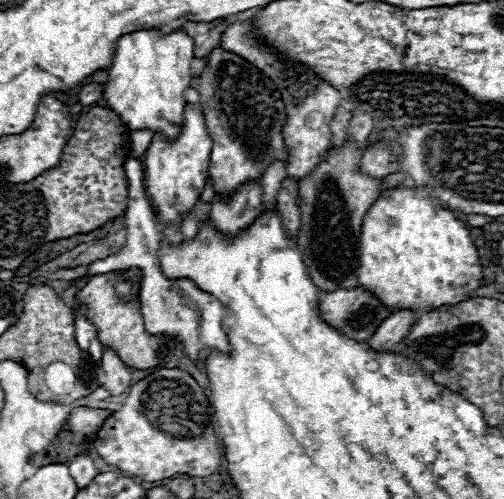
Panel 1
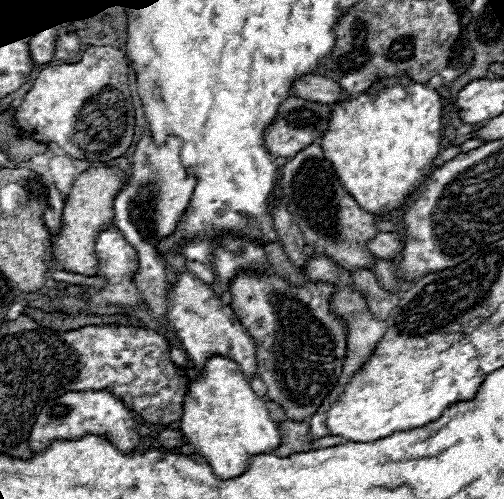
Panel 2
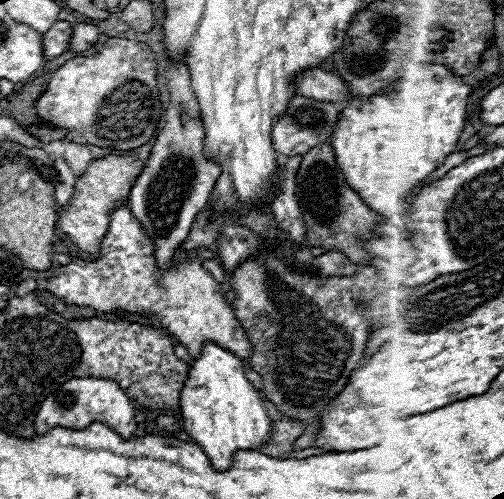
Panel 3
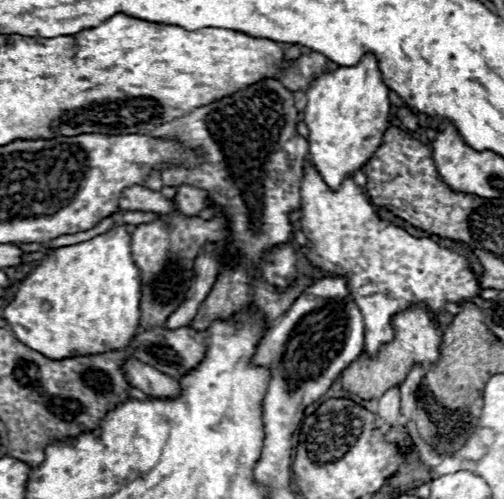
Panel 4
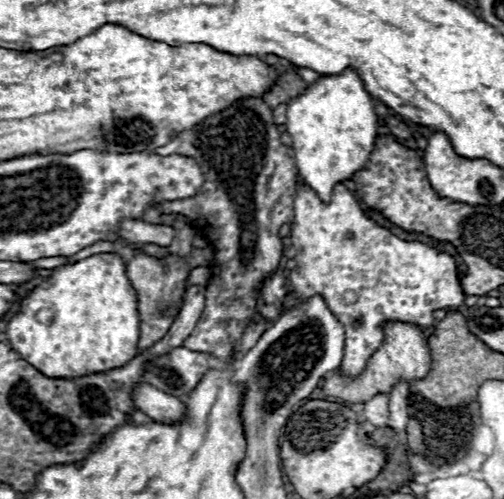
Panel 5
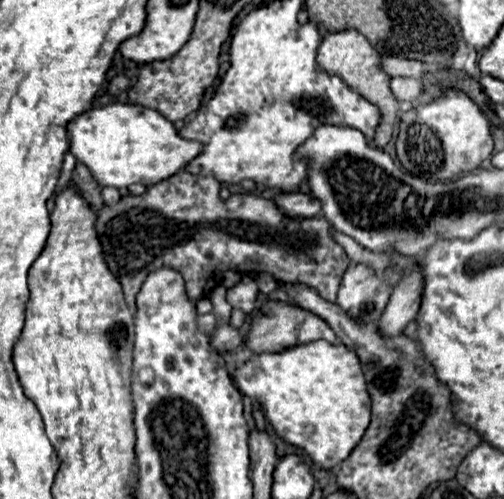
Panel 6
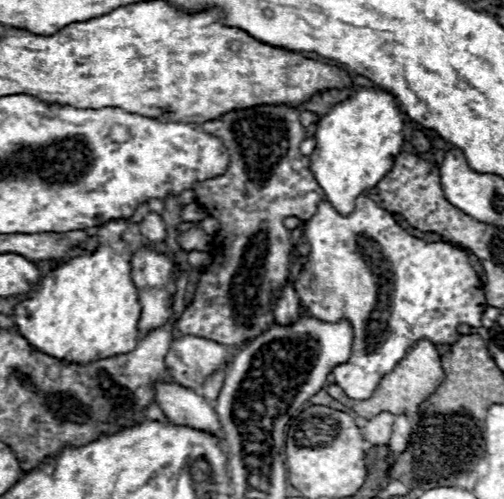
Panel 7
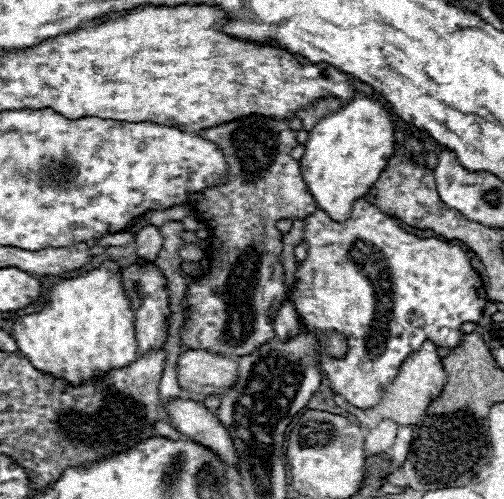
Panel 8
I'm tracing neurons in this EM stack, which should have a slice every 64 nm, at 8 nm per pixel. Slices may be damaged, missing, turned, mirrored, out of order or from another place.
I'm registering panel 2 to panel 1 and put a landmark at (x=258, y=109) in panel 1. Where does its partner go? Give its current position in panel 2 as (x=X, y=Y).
(x=312, y=351)

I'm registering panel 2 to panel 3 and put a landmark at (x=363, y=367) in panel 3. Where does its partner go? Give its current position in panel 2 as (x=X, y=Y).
(x=356, y=364)

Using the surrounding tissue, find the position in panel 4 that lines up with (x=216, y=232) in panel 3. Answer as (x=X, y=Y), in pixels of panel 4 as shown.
(x=291, y=275)

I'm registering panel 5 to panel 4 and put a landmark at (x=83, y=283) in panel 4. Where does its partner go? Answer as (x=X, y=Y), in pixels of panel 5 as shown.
(x=83, y=297)

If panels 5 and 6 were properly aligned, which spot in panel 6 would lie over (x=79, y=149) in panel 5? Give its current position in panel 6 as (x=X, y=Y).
(x=135, y=399)

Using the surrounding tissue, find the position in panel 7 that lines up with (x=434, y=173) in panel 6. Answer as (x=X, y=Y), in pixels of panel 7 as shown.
(x=292, y=439)

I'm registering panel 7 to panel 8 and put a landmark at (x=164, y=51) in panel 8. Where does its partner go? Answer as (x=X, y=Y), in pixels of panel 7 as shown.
(x=176, y=43)

